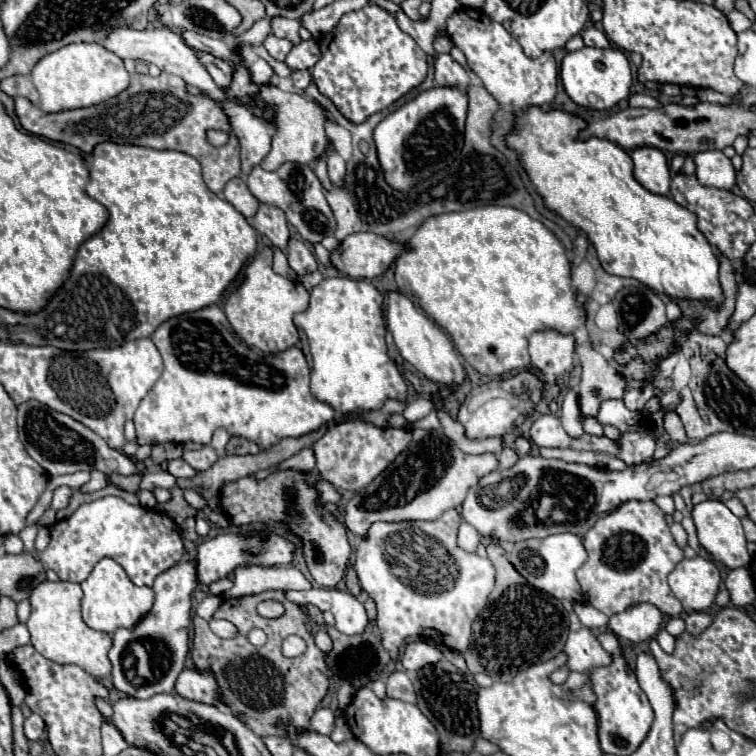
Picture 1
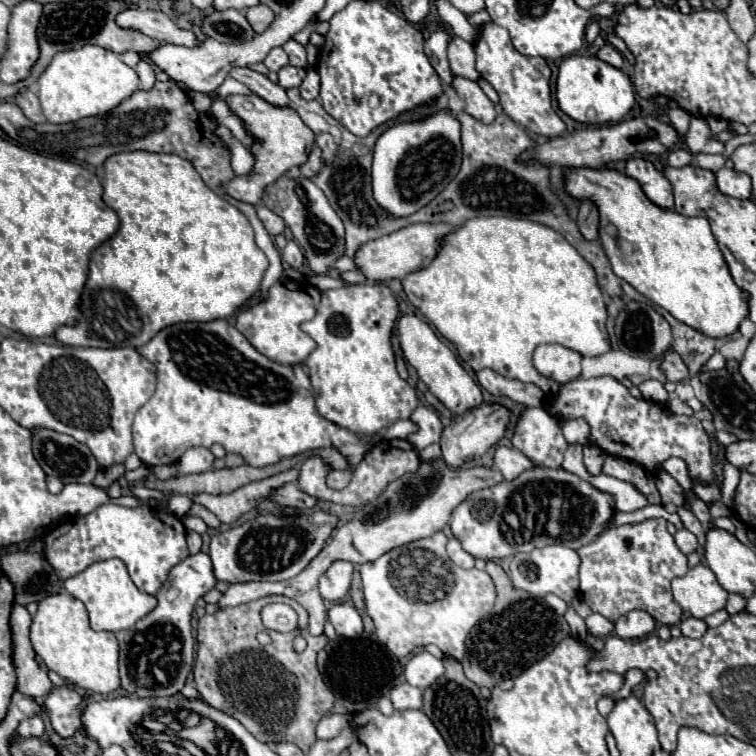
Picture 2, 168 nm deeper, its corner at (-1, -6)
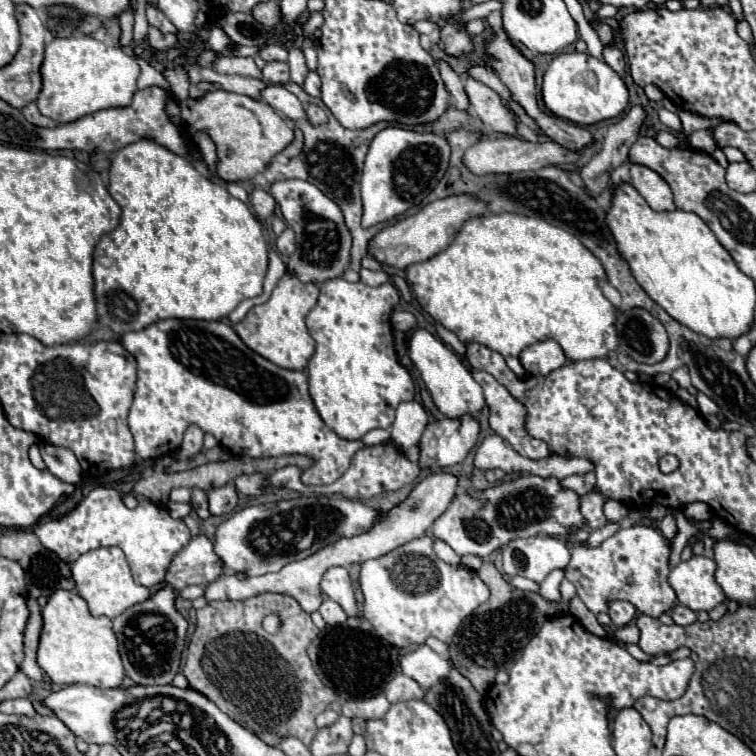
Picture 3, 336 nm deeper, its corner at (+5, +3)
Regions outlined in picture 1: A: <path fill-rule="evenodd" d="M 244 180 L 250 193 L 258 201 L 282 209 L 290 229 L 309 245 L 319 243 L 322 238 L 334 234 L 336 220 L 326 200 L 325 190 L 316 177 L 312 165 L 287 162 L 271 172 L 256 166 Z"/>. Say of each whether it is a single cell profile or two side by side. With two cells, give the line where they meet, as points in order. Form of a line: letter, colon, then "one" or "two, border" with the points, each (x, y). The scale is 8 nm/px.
A: one

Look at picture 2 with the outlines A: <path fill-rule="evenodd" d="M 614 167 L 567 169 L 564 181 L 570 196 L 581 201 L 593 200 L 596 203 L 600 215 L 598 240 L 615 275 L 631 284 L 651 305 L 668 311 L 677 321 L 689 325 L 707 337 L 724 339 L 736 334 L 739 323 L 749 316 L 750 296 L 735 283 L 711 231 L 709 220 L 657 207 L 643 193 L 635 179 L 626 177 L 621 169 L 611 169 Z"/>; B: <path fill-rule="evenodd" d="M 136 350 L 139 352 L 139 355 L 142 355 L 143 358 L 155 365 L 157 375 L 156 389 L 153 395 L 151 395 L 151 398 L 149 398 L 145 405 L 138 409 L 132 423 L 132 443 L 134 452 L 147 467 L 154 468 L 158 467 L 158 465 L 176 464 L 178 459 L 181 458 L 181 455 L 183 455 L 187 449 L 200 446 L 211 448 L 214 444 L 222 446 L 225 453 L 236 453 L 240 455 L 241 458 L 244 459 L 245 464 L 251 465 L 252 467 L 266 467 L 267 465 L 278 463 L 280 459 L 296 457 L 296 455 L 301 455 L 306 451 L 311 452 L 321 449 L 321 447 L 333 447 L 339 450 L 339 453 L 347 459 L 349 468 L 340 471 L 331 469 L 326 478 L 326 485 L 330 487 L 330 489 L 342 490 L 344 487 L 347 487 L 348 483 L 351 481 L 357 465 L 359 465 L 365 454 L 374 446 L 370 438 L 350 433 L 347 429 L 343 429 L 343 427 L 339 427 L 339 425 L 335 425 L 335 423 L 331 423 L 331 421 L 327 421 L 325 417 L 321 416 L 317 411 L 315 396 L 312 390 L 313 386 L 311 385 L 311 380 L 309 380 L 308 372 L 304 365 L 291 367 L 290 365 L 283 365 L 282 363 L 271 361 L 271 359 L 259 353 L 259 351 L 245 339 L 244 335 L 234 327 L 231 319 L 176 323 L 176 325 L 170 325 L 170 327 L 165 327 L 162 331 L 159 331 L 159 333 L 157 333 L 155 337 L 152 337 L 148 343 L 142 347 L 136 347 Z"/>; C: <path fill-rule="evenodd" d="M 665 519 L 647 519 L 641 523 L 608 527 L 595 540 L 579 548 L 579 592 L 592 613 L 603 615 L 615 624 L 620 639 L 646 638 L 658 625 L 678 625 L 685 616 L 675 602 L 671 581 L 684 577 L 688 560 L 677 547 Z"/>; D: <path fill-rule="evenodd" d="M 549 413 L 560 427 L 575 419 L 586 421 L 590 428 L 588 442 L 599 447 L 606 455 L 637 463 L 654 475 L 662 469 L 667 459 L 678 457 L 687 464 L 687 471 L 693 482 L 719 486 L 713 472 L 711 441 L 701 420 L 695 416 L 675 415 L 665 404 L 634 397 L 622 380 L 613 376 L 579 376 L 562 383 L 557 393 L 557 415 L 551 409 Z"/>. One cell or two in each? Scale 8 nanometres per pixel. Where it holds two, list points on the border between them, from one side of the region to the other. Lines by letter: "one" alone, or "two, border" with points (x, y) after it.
A: one
B: one
C: two, border (615, 623), (629, 610), (640, 609), (644, 610), (657, 625)
D: one

